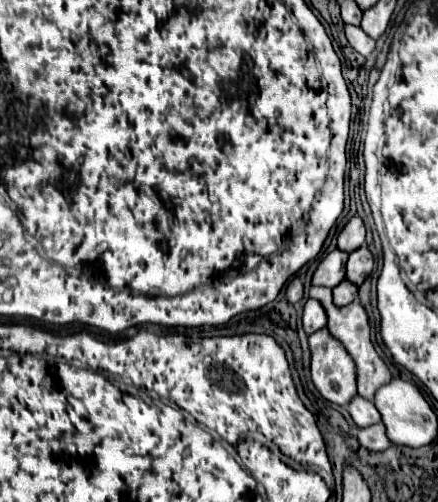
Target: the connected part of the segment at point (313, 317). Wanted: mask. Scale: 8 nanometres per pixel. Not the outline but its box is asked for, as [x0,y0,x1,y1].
[303,300,327,334]

